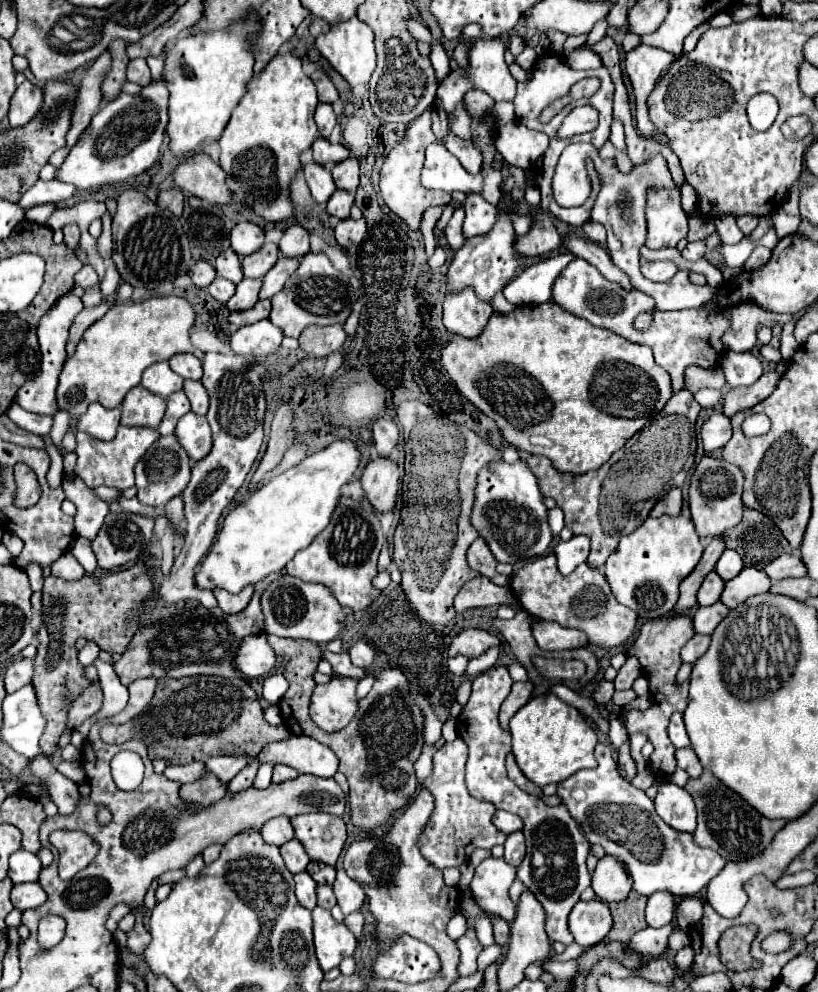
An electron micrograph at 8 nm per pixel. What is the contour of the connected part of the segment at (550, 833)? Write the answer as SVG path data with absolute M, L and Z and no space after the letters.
M492 666L490 670L478 674L472 682L470 700L464 704L458 716L458 734L470 748L466 762L466 788L472 798L494 804L498 810L512 812L524 822L526 836L526 858L518 868L518 880L538 898L546 912L546 932L552 942L572 944L574 938L568 928L568 914L580 900L580 892L590 886L592 874L586 868L588 840L584 838L578 822L570 816L566 806L546 806L540 798L522 792L508 776L504 760L512 752L510 732L498 722L500 704L510 694L514 680L506 666Z

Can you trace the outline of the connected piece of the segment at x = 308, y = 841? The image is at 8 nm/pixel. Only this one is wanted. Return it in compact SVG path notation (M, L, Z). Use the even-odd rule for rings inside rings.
M316 812L292 818L296 838L302 842L304 850L312 860L336 864L342 846L346 842L346 824L342 818Z

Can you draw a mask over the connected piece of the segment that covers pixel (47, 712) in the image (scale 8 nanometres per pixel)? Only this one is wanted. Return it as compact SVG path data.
M142 564L100 576L98 584L88 576L76 582L62 580L56 576L46 578L44 590L42 590L44 624L38 632L40 646L34 658L36 674L32 680L32 686L36 688L36 694L40 698L40 708L44 710L44 716L48 722L40 740L42 754L46 756L54 754L58 746L58 738L66 728L68 710L70 710L68 706L72 706L68 688L74 688L74 698L78 698L90 686L88 680L84 678L80 662L76 660L76 654L78 654L74 648L76 638L93 640L101 650L112 654L122 654L140 626L136 614L132 612L140 612L144 608L142 604L146 602L150 592L152 592L152 582Z

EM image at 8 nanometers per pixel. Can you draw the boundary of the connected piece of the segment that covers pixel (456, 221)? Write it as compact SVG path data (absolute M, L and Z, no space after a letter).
M454 212L454 216L450 218L448 226L444 228L446 238L448 238L448 244L450 244L452 250L462 248L462 244L464 244L464 236L462 236L462 220L464 220L464 212Z

